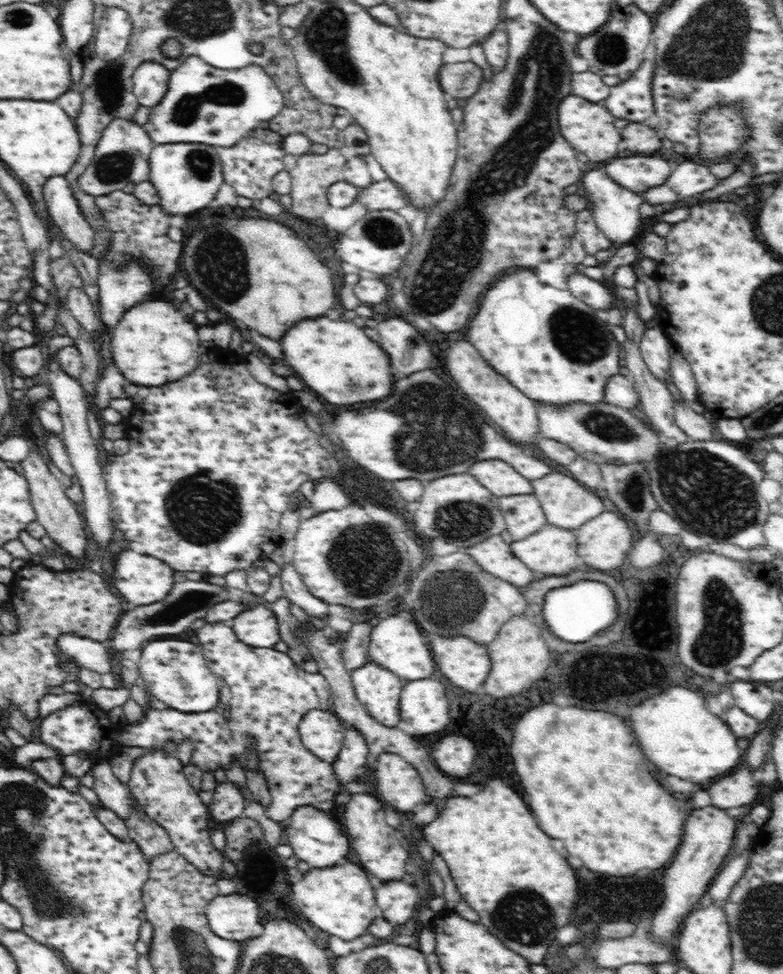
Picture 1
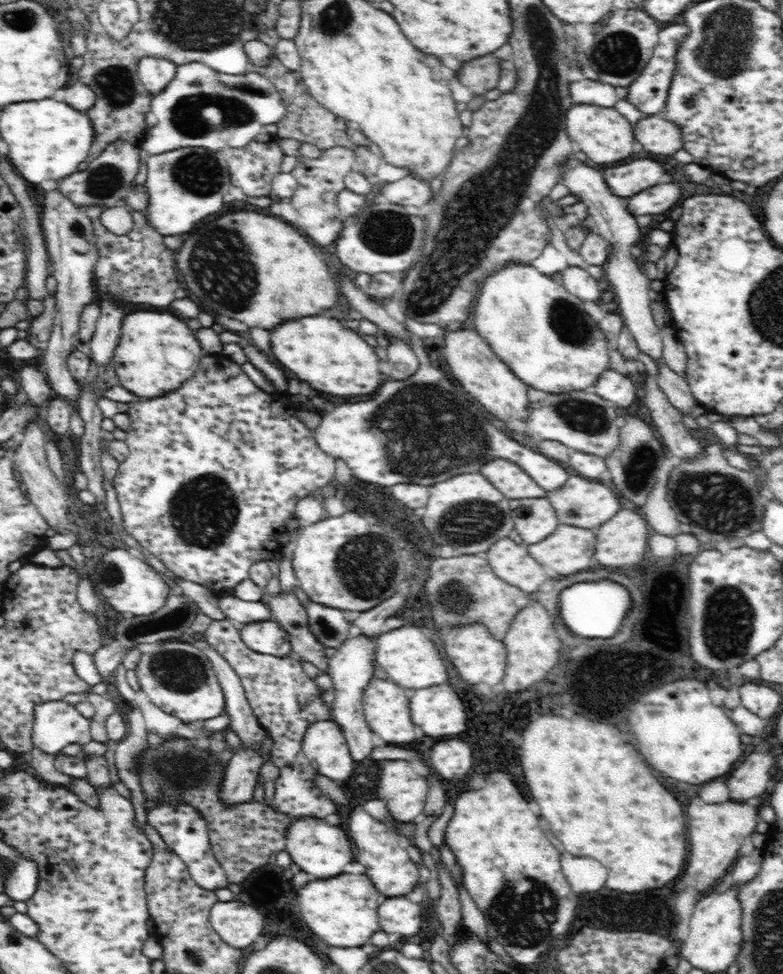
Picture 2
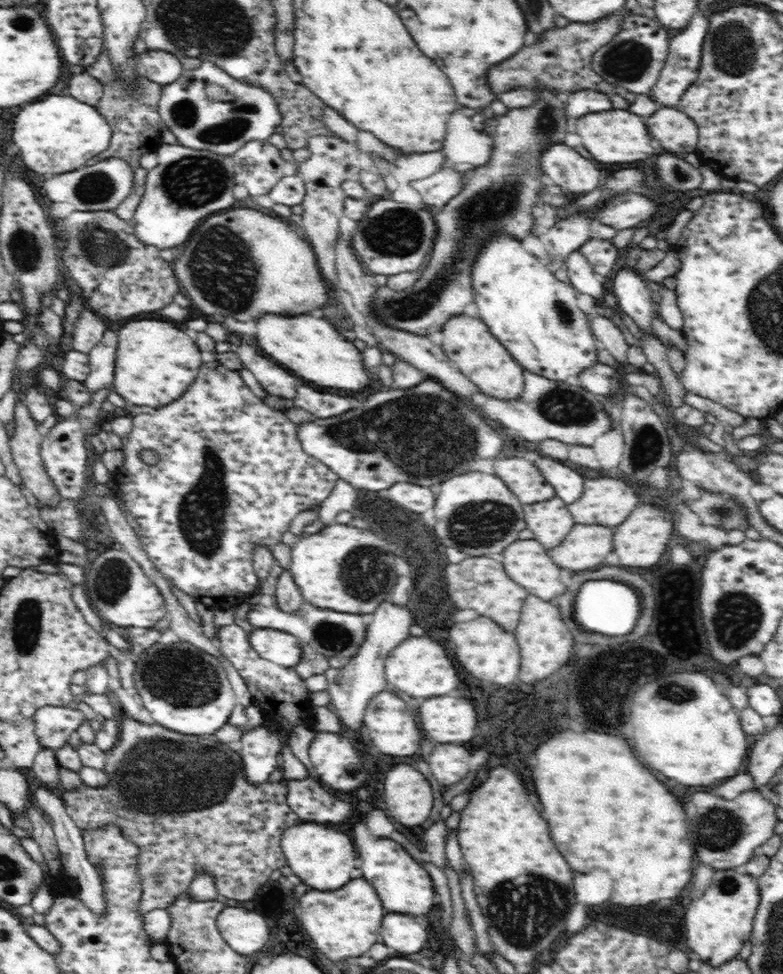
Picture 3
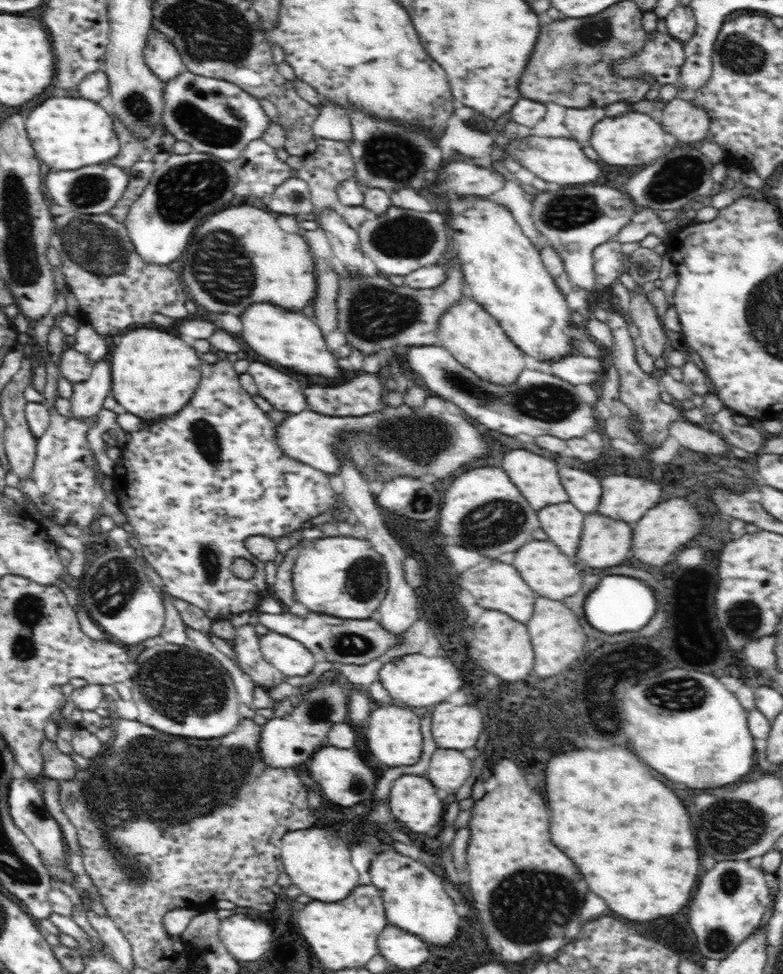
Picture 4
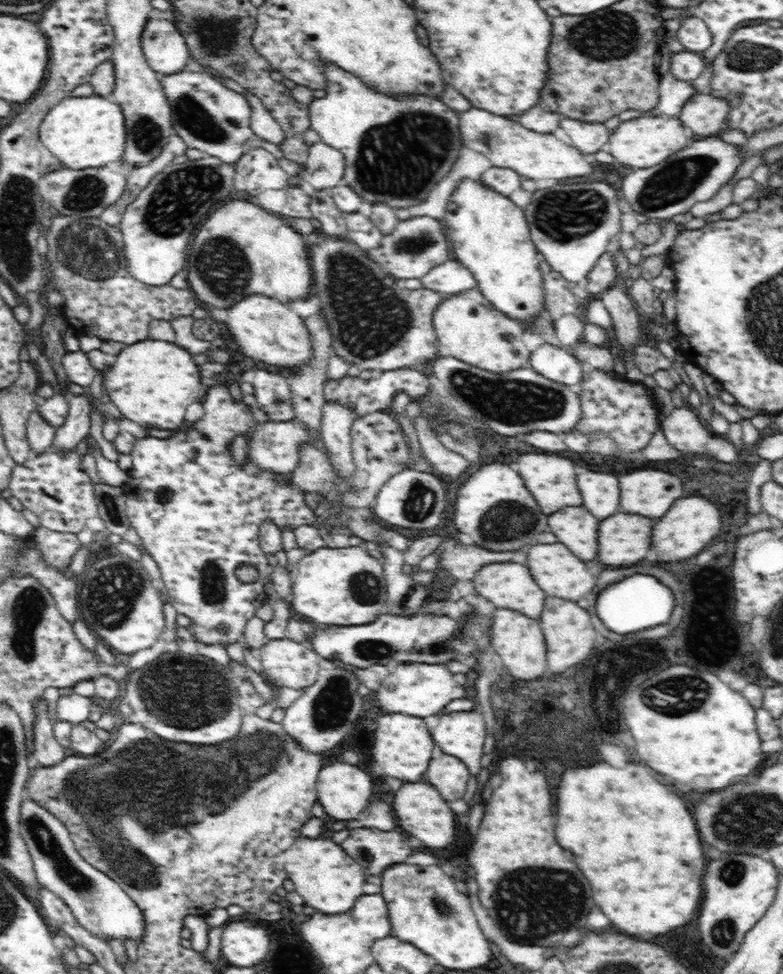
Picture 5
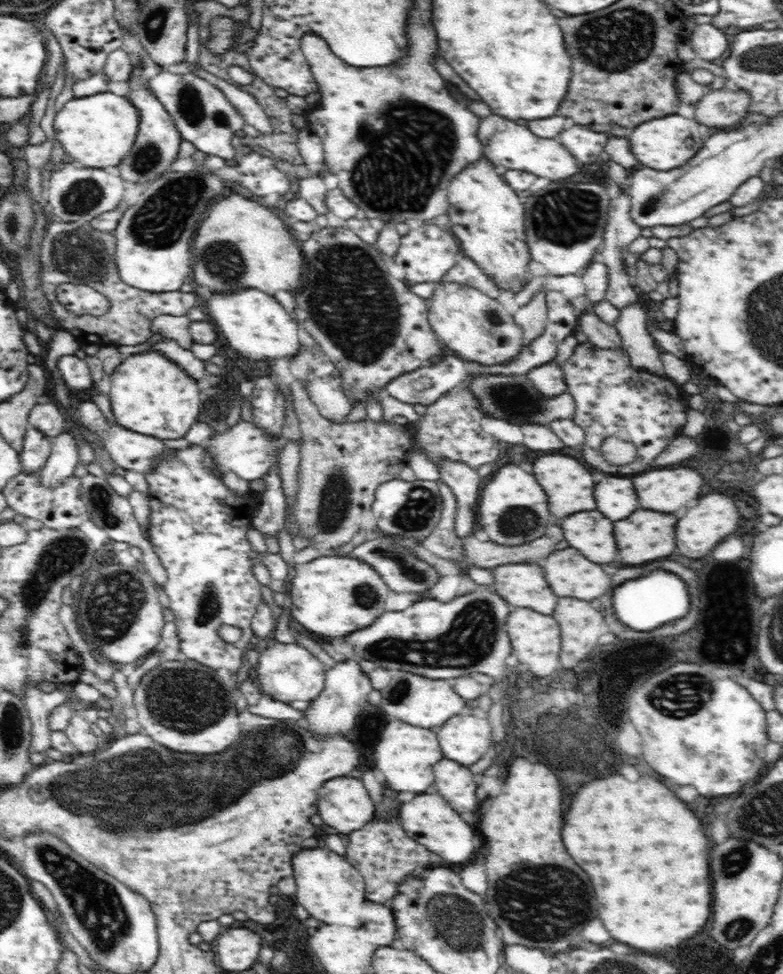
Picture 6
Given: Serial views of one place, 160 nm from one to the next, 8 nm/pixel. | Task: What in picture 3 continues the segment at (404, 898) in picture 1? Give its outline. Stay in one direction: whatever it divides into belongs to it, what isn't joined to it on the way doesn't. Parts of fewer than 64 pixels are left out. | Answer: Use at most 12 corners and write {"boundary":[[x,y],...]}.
{"boundary":[[385,912],[382,942],[398,954],[422,950],[428,932],[411,914]]}

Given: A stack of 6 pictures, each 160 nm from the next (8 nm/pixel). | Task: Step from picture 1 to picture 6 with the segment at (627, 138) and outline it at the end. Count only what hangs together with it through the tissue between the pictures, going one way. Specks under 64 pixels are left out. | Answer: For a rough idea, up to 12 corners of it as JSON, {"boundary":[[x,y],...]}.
{"boundary":[[712,90],[694,104],[694,119],[712,128],[748,115],[744,90]]}

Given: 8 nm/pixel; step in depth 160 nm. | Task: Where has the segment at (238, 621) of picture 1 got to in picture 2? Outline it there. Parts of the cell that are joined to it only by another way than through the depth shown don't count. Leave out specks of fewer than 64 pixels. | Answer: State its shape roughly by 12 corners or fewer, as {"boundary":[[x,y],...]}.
{"boundary":[[276,620],[243,624],[246,646],[274,658],[292,656]]}

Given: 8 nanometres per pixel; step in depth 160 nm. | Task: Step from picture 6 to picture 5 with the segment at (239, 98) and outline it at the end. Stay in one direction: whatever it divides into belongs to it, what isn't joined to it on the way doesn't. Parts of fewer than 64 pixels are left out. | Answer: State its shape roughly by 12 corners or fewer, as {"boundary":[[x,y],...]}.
{"boundary":[[256,96],[246,99],[252,107],[253,136],[279,145],[285,132]]}

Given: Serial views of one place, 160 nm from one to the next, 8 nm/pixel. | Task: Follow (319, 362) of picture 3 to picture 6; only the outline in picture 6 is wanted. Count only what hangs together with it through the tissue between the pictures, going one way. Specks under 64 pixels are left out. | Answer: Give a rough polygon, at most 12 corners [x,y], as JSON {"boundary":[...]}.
{"boundary":[[264,291],[214,294],[208,314],[250,360],[298,354],[298,322]]}

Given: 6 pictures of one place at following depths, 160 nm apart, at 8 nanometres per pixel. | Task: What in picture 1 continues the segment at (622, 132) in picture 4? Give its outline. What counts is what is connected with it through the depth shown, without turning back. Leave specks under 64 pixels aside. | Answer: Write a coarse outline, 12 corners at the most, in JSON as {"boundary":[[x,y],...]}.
{"boundary":[[601,104],[558,107],[562,136],[592,162],[618,157],[622,136]]}

